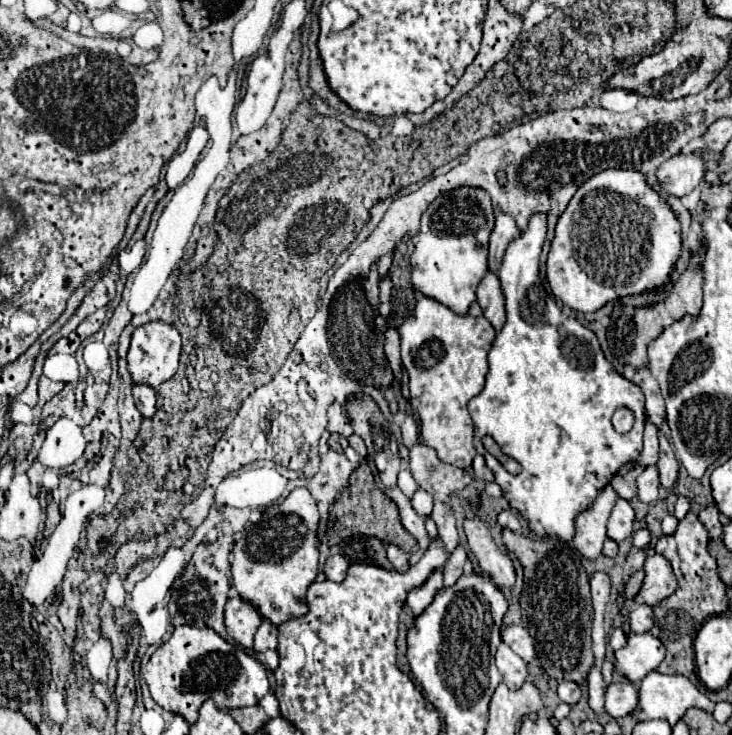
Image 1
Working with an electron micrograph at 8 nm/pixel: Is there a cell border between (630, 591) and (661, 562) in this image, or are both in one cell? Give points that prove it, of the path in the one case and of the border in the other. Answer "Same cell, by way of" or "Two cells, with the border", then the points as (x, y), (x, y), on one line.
Two cells, with the border (634, 600), (635, 595), (639, 593), (642, 587), (645, 578), (644, 570)

